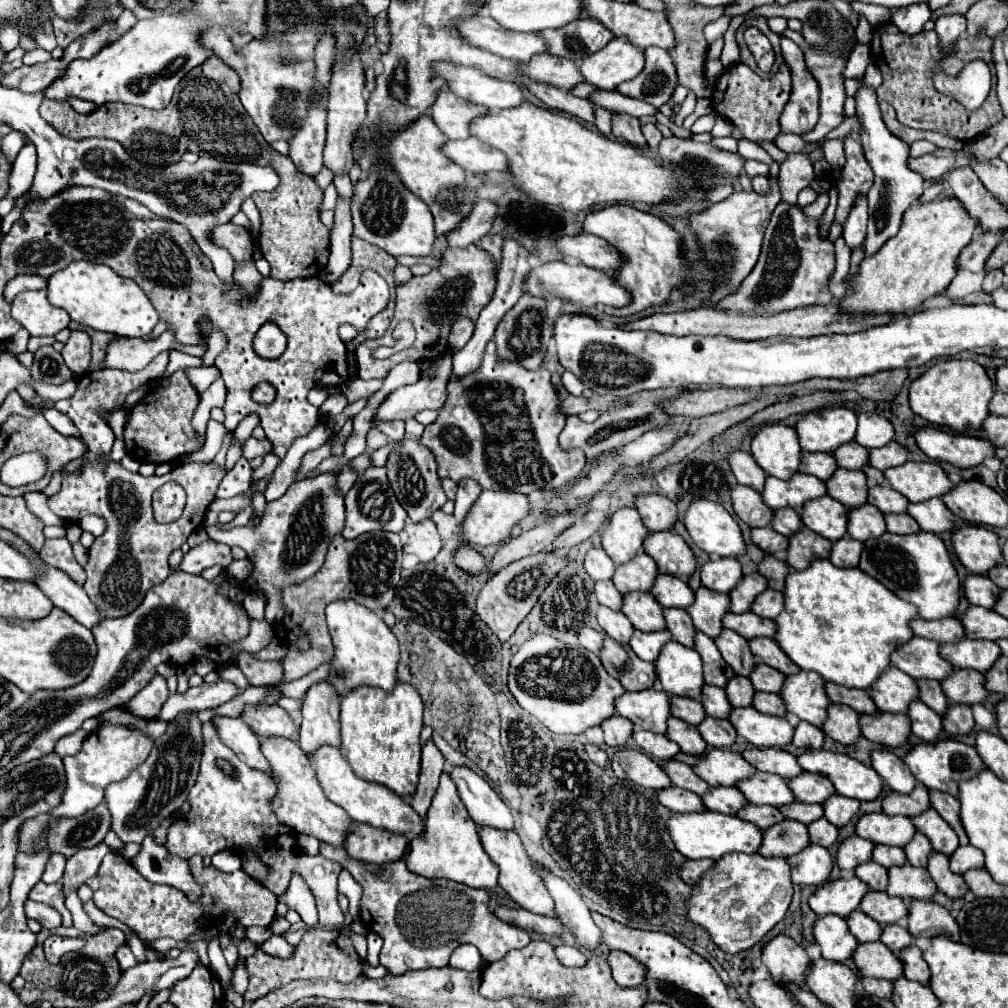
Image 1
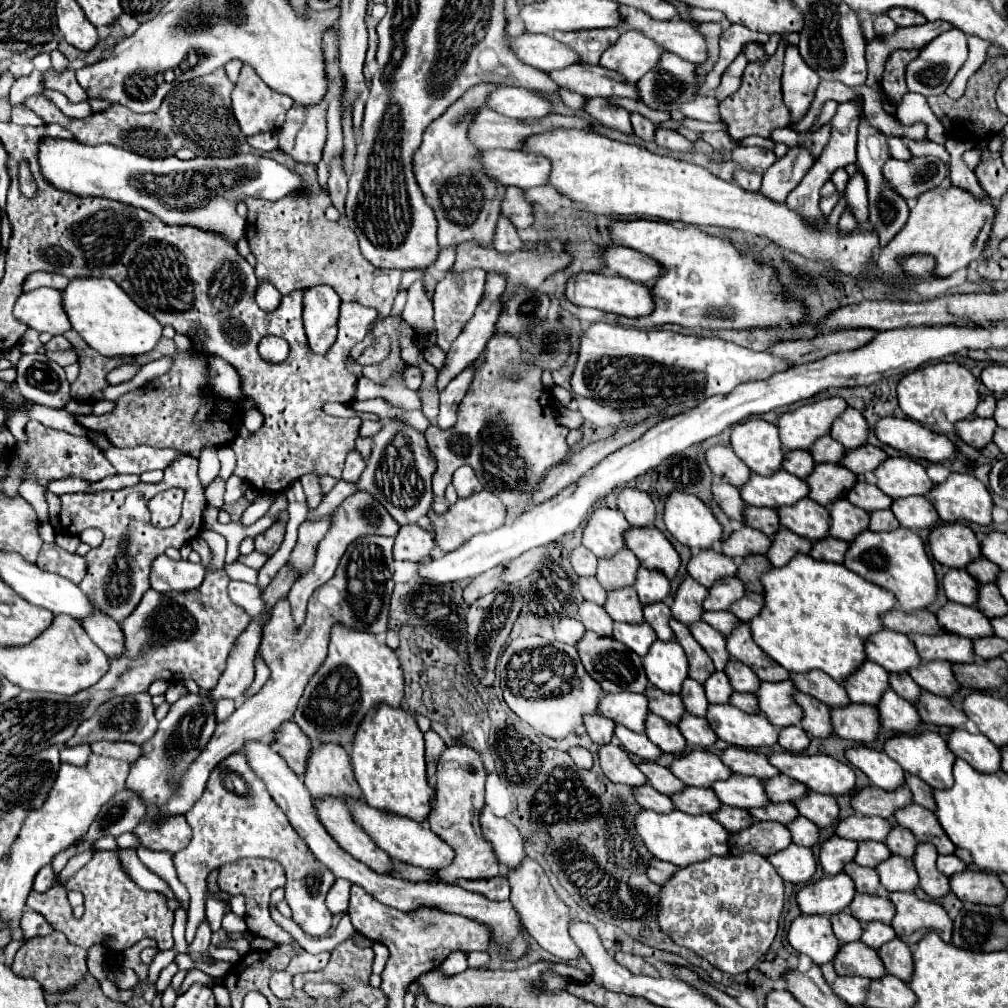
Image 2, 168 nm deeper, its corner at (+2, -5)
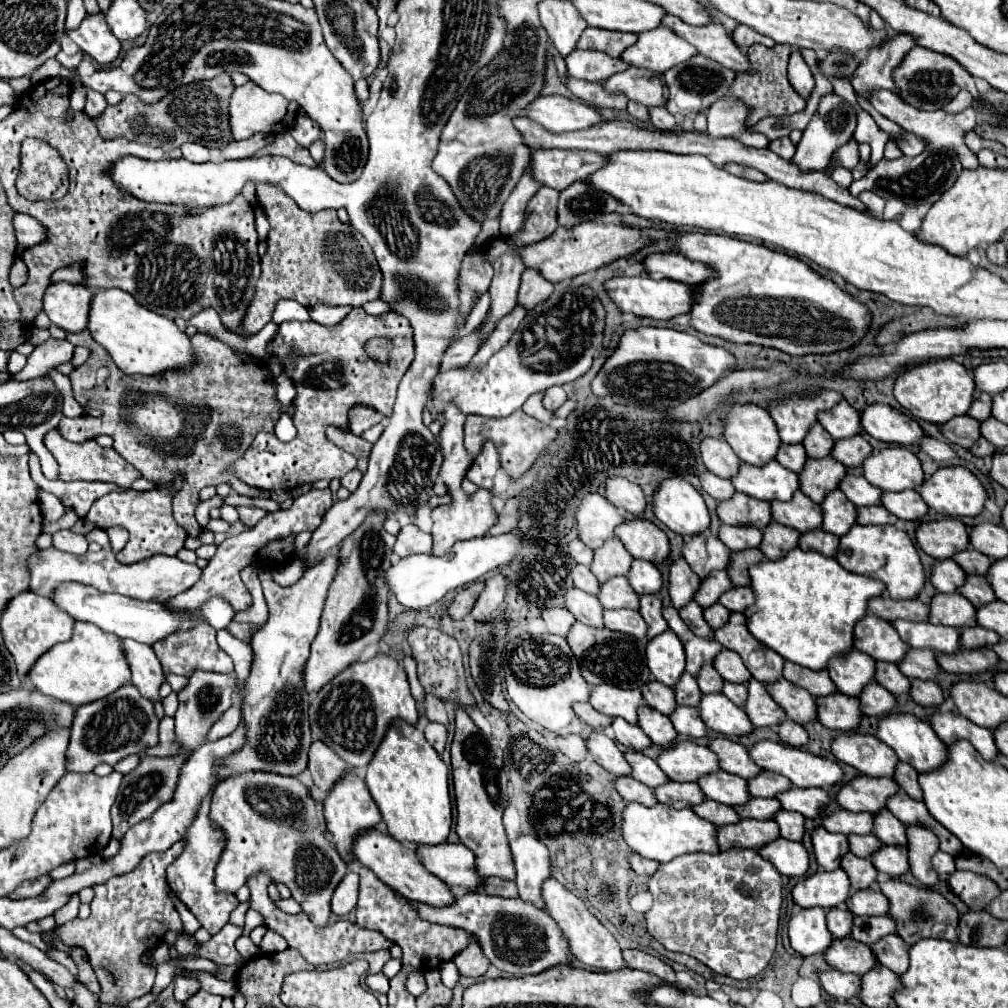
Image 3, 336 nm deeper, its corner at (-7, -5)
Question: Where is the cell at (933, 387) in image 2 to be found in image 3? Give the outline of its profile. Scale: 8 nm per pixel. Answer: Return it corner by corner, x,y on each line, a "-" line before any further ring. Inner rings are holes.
953,359
929,361
905,369
895,381
895,399
915,417
931,423
947,423
957,415
965,415
973,403
975,381
973,375

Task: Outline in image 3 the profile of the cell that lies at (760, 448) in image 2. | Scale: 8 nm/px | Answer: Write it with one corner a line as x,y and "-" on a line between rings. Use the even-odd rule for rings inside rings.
735,405
727,413
725,421
729,421
729,423
723,431
723,439
733,447
733,451
741,457
741,461
763,467
765,463
769,463
777,457
777,451
781,447
781,439
779,439
777,425
767,409
761,409
757,405

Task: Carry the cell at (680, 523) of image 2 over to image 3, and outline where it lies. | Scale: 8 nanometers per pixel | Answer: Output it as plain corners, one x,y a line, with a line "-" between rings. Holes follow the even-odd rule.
665,479
653,497
653,509
661,523
685,539
705,533
711,517
701,493
681,479

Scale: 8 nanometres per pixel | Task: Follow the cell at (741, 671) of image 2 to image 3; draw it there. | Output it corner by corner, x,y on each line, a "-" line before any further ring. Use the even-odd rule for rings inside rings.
723,649
719,655
717,655
717,661
713,665
719,675
723,679
727,679
729,683
749,683
751,679
751,673
749,669
745,667
745,663
741,661
741,657
729,649

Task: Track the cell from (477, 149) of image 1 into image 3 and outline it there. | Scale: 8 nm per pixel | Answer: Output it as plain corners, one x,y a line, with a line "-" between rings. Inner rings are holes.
537,149
529,157
531,177
547,187
563,191
575,181
583,181
589,173
605,165
605,157
595,151
565,151
565,149

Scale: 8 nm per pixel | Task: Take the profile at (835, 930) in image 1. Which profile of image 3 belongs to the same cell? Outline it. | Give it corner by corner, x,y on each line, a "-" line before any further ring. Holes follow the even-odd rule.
813,907
801,909
793,915
789,921
789,941
791,947
803,957
825,953
833,943
833,935
825,921
825,911
821,907

